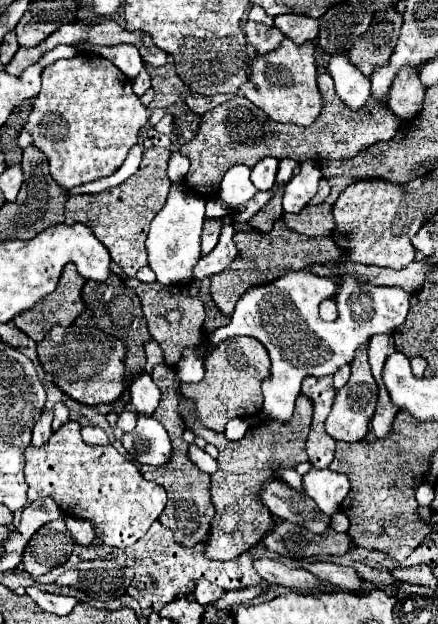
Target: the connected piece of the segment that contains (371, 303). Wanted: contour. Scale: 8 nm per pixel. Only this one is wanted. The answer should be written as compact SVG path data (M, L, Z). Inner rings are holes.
M305 270L289 272L279 280L273 280L271 284L251 288L241 298L241 324L221 326L205 334L203 342L195 348L185 348L175 374L181 382L199 382L205 372L203 362L213 346L219 346L233 336L253 336L267 348L271 356L271 376L263 382L264 401L261 413L285 424L293 416L301 380L305 376L335 374L341 366L351 364L355 360L355 350L359 346L365 346L371 336L393 332L405 322L409 298L411 292L401 286L371 286L361 280L343 278L339 280L337 292L337 282L329 278L321 278ZM333 296L337 300L339 316L333 322L323 322L319 318L319 304Z

